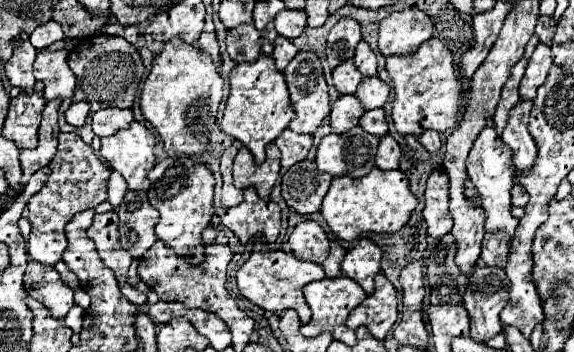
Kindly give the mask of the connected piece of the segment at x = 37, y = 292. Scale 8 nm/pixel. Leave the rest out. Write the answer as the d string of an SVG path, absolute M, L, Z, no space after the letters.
M28 260L24 286L26 292L42 302L54 318L64 318L74 304L74 292L60 280L60 274L52 266L40 266L36 260Z

